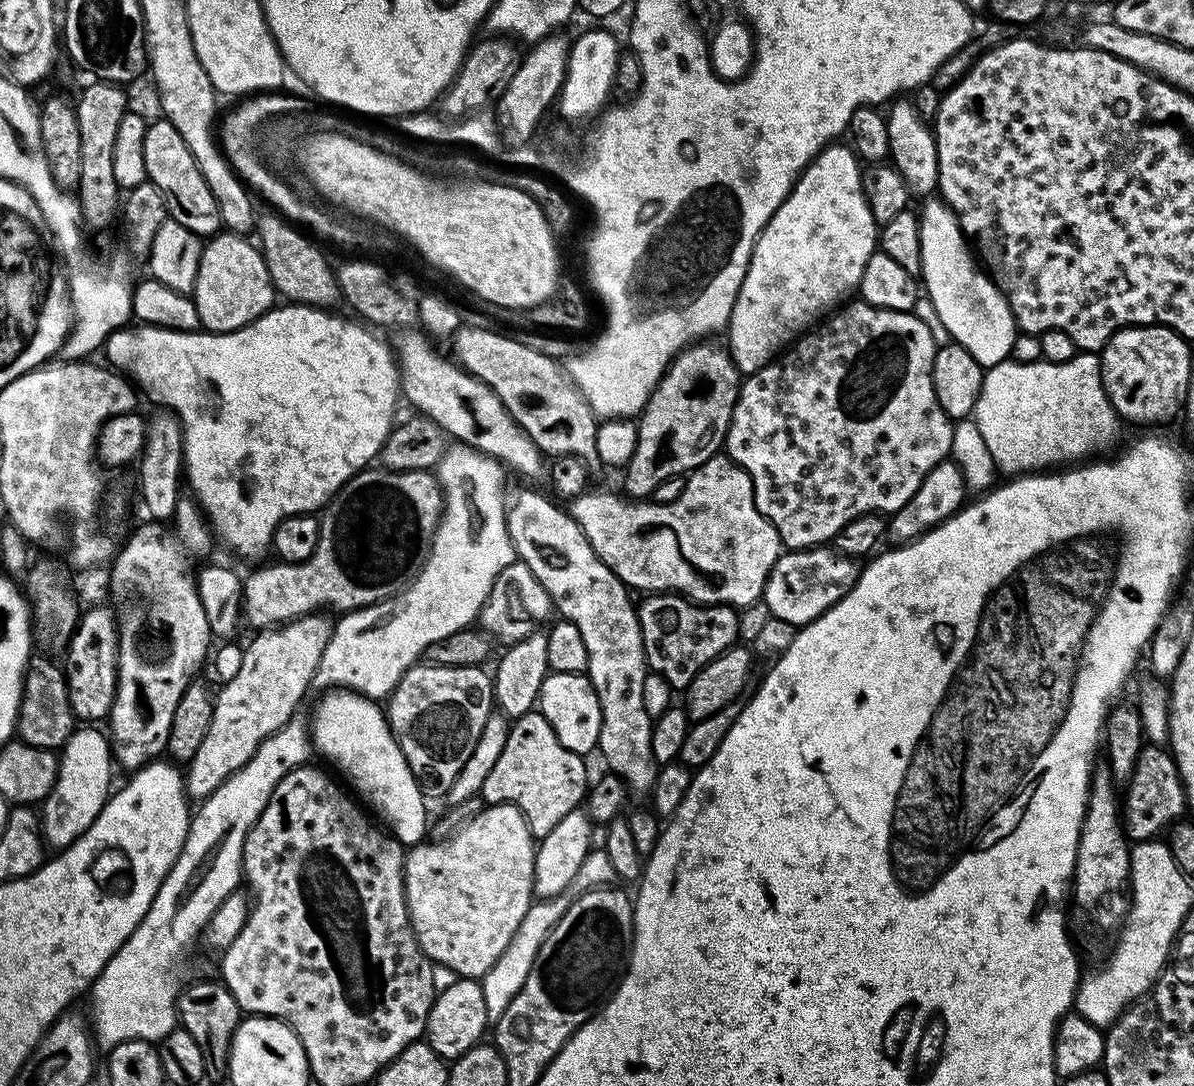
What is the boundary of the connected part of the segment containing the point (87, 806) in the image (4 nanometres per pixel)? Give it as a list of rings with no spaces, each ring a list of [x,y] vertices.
[[[77,727],[59,753],[56,785],[42,802],[42,836],[49,849],[63,850],[71,846],[84,835],[108,803],[113,787],[114,752],[109,737],[103,731],[95,732],[92,728],[95,727]]]

